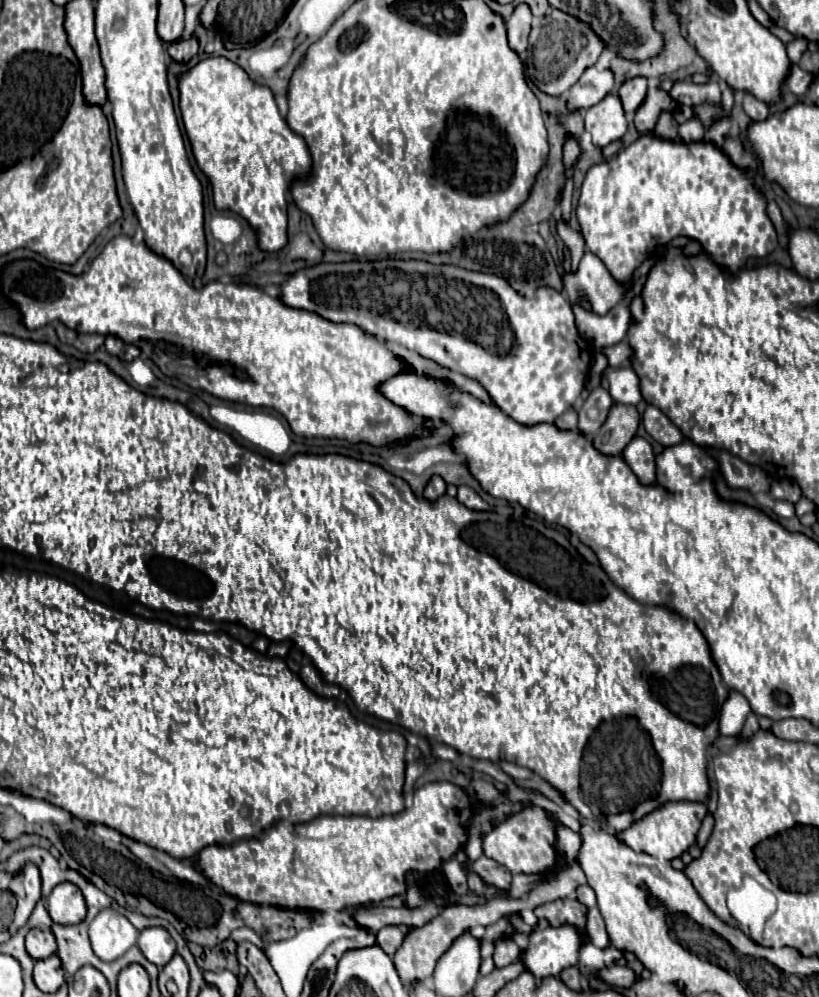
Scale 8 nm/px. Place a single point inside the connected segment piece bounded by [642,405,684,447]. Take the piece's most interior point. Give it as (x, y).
(658, 426)

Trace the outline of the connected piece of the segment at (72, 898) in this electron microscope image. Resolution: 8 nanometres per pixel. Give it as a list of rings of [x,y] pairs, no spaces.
[[[60,883],[48,897],[48,913],[54,923],[76,925],[86,917],[86,903],[80,889],[72,883]]]

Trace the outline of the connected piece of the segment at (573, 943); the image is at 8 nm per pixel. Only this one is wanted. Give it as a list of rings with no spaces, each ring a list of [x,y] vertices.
[[[574,925],[536,929],[528,939],[528,949],[522,961],[528,971],[538,979],[558,977],[564,967],[576,965],[580,949],[584,945],[584,933]]]

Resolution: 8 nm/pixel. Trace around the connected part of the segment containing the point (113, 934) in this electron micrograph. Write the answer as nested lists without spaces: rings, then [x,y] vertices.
[[[104,909],[90,923],[92,949],[106,963],[116,961],[132,945],[136,945],[138,935],[140,933],[132,927],[132,923],[112,909]]]

